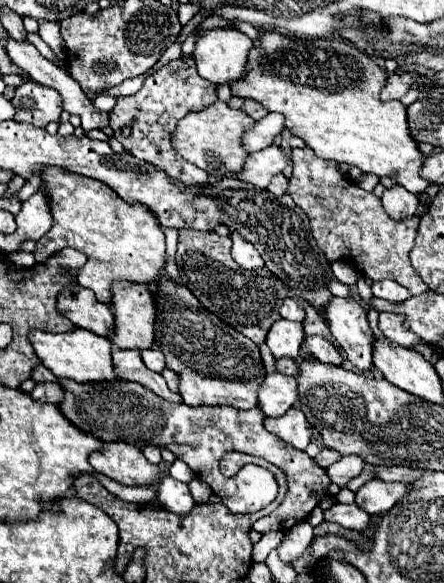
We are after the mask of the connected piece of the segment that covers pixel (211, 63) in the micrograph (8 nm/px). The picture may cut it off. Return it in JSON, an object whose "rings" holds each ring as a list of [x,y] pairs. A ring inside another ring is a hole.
{"rings":[[[211,29],[201,35],[193,57],[203,79],[215,85],[229,85],[247,75],[247,57],[253,41],[233,29]]]}

